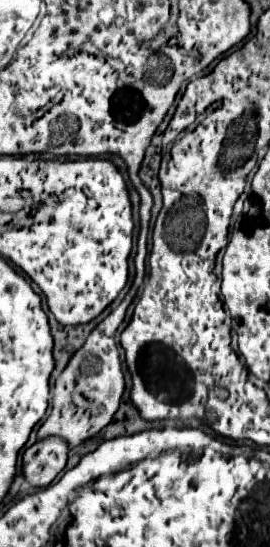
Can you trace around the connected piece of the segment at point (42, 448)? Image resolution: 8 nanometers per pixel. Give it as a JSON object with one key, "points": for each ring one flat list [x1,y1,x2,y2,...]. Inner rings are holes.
{"points":[[47,436,23,454,23,474,31,486,49,486,67,464,69,446,61,436]]}

